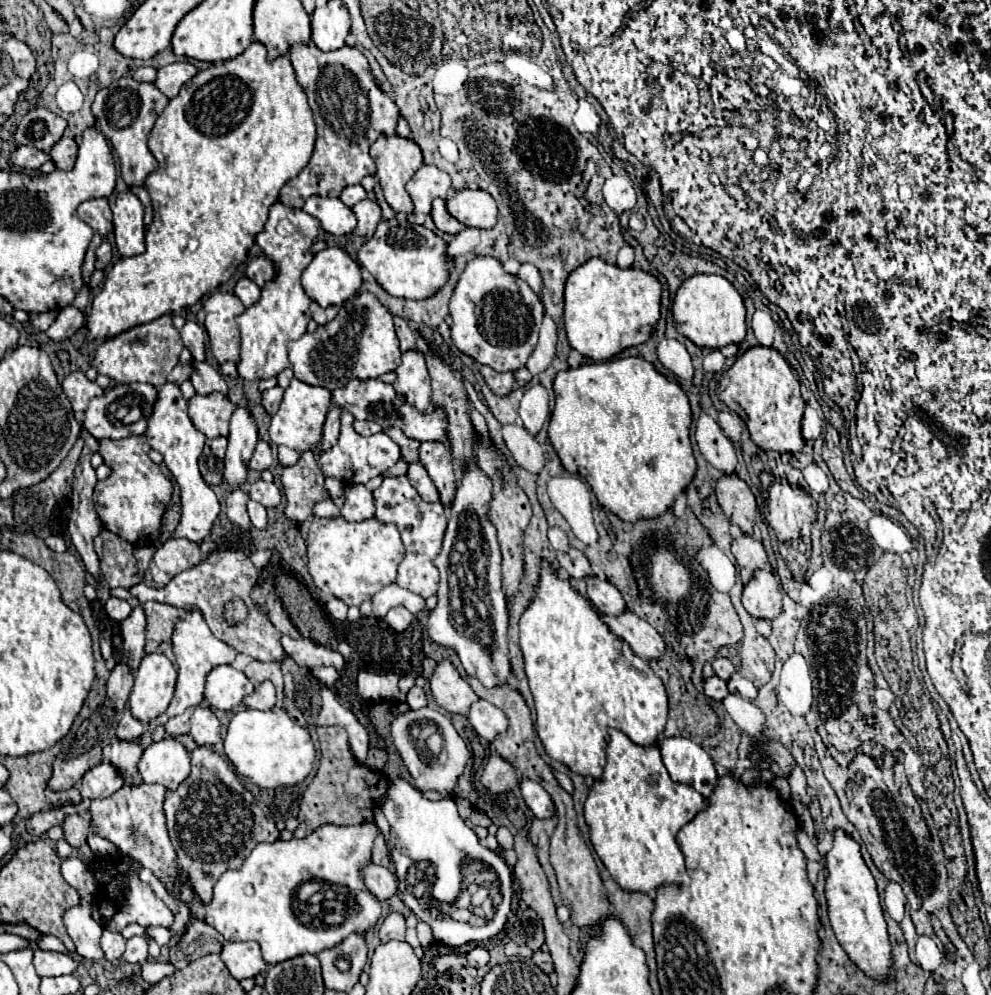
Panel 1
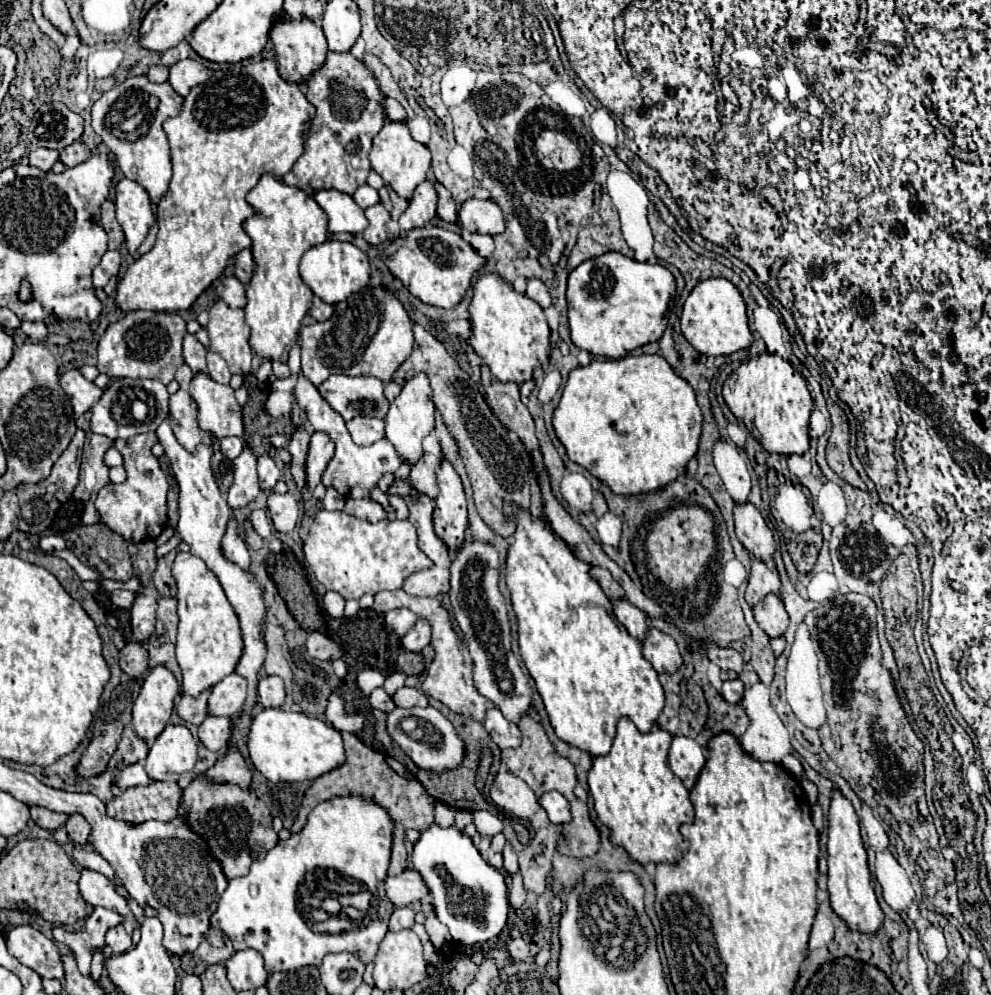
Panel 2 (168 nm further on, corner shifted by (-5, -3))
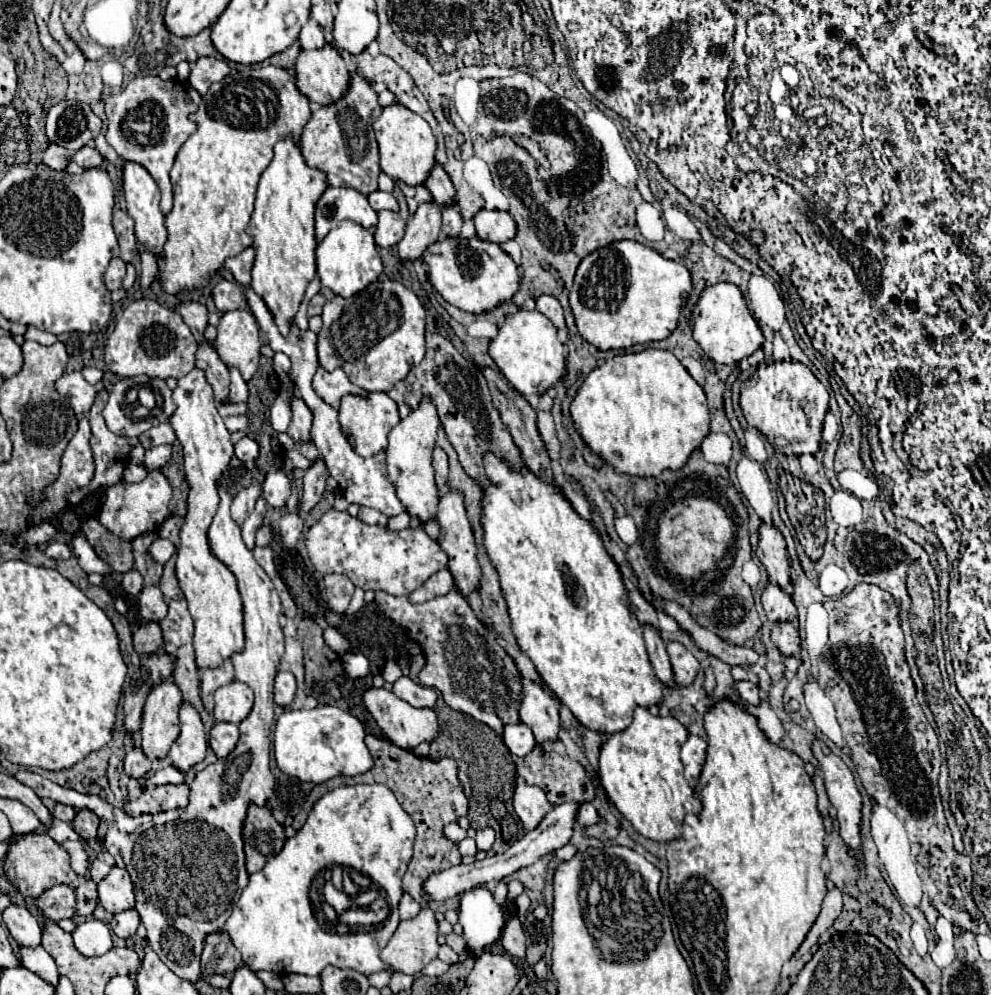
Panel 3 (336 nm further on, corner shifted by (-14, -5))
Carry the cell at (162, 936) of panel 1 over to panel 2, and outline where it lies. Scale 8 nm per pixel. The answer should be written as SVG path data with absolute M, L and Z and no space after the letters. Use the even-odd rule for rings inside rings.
M94 907L90 919L86 919L84 927L78 933L68 933L62 927L54 927L52 933L58 943L64 943L72 949L80 973L84 977L90 977L90 961L92 961L94 947L104 945L106 931L120 925L122 921L124 917L120 913L104 909L104 907Z

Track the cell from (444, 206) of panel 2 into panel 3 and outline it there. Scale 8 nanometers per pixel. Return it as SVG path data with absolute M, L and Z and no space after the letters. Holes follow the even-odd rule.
M437 163L427 181L425 181L425 187L431 191L431 197L435 203L439 205L449 205L453 199L455 199L455 189L453 189L453 183L449 179L449 175L445 173L445 169Z

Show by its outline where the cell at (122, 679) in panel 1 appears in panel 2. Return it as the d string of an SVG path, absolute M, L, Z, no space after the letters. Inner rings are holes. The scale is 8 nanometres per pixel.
M126 643L124 649L120 651L120 669L132 679L142 679L144 673L148 671L148 659L146 659L144 645Z

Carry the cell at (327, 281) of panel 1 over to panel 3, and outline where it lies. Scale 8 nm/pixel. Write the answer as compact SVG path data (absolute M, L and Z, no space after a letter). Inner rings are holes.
M349 219L341 221L339 227L335 227L331 233L325 235L325 239L315 249L315 259L317 259L317 275L321 277L323 287L331 289L335 295L341 297L353 297L355 293L363 291L383 271L383 263L377 253L373 235L365 227Z

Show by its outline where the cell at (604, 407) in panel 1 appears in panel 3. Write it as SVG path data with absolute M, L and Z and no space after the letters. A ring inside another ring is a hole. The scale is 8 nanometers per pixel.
M665 349L615 355L593 369L571 403L571 417L581 437L595 453L603 455L619 473L639 477L655 477L663 469L679 469L709 433L709 407L703 389L679 359Z

